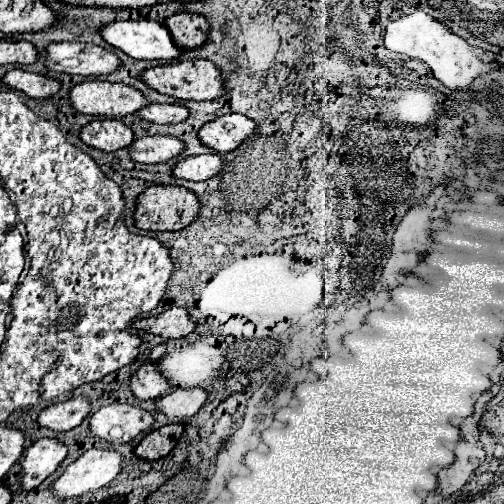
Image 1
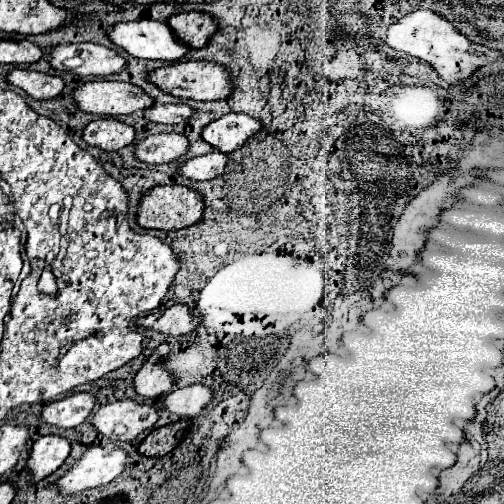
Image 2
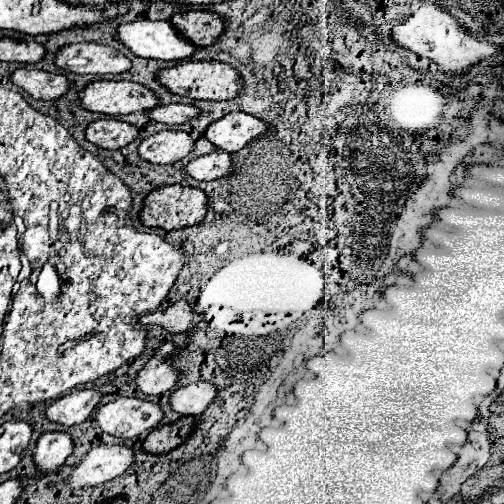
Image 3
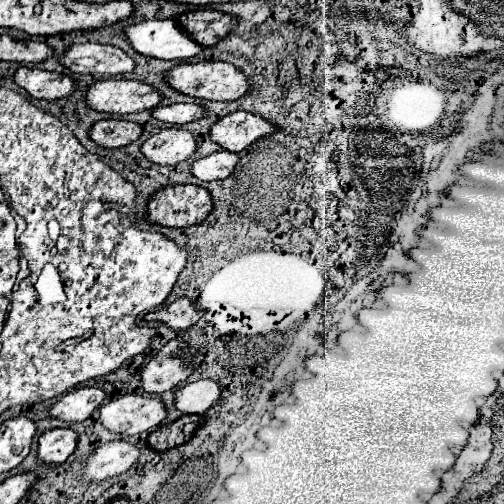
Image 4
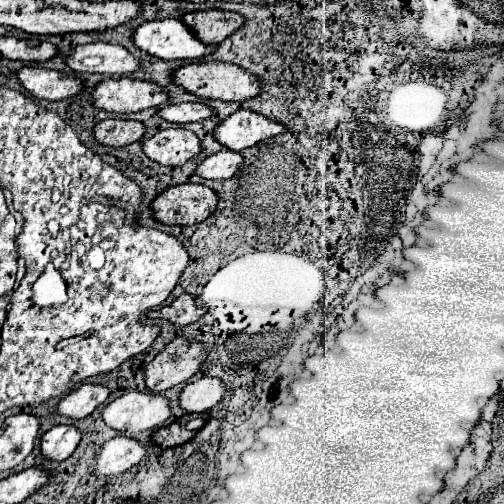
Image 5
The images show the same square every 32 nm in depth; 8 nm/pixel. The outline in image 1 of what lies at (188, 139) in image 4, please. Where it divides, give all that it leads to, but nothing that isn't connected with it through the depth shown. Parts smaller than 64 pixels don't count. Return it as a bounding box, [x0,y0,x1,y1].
[130,136,184,164]

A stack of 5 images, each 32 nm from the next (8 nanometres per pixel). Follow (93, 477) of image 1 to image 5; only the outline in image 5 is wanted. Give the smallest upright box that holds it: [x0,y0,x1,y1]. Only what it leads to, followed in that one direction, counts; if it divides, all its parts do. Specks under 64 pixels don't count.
[92,434,146,476]

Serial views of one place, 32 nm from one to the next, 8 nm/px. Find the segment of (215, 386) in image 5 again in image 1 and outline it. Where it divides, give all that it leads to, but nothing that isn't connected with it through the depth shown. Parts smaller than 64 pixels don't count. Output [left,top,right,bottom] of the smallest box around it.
[156,388,208,418]

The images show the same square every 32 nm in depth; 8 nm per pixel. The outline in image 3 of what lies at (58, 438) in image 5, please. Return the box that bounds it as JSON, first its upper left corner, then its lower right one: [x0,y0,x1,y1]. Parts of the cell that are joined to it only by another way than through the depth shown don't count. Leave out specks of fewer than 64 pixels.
[34,432,74,472]

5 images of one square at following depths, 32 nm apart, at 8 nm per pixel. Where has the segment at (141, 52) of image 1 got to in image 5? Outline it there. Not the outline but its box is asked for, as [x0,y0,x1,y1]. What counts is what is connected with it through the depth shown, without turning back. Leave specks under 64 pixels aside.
[134,20,218,60]

